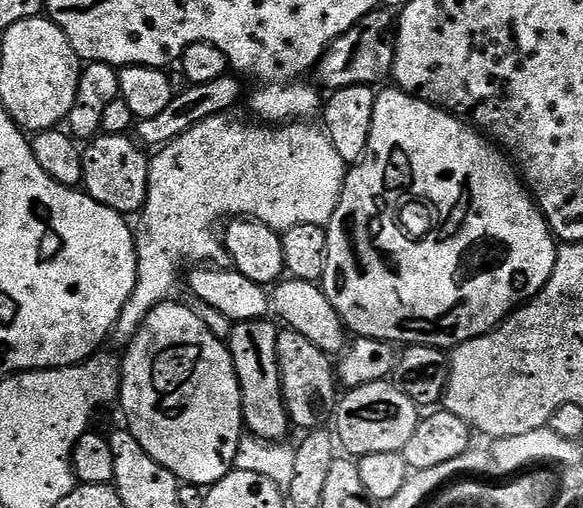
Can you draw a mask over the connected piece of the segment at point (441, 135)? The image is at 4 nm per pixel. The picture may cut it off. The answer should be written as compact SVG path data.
M381 88L374 103L374 123L370 127L368 152L357 165L344 174L344 190L332 220L328 222L328 258L322 288L330 299L334 311L344 320L356 337L373 337L379 341L395 343L400 347L429 345L435 349L451 351L456 346L475 337L491 333L514 309L528 304L546 287L556 266L557 238L548 228L545 219L531 193L528 192L513 162L487 136L481 135L461 118L439 109L436 105L403 93L401 89Z

